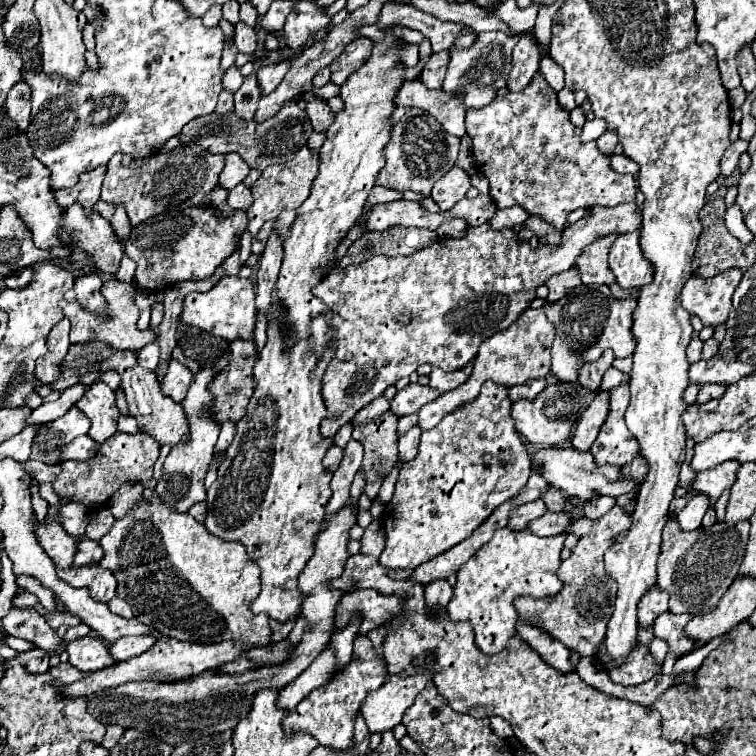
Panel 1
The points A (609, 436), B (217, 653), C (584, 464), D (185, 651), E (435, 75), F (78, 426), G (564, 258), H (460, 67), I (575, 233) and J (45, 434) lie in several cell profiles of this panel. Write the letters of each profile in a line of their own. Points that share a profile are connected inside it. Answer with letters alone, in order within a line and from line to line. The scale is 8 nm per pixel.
A
B D
C
E
F J
G I
H

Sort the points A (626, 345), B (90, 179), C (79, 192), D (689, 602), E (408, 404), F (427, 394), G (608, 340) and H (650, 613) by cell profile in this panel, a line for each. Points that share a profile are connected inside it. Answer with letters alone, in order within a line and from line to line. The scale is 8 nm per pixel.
A G
B C
D
E F
H

